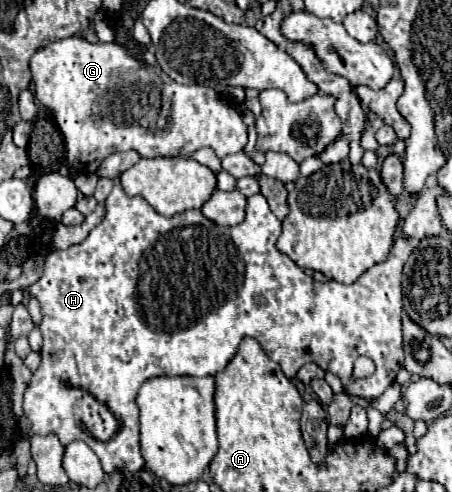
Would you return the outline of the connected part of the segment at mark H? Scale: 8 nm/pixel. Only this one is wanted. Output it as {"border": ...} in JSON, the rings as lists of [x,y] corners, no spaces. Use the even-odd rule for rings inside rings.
{"border":[[[116,176],[114,178],[114,188],[110,192],[110,196],[106,198],[106,216],[104,220],[86,236],[84,242],[76,244],[76,246],[70,246],[66,250],[52,250],[46,260],[44,260],[44,274],[38,282],[34,282],[32,286],[28,286],[24,292],[28,296],[34,296],[38,302],[40,302],[40,308],[42,308],[42,324],[40,324],[40,332],[44,336],[44,344],[42,344],[42,362],[40,362],[40,368],[34,372],[32,376],[32,382],[28,384],[26,388],[26,394],[24,394],[24,414],[30,422],[30,430],[32,434],[58,434],[60,442],[62,444],[70,444],[74,440],[84,440],[88,442],[88,446],[96,452],[96,456],[100,458],[102,462],[102,468],[106,474],[112,474],[116,470],[130,470],[130,472],[138,472],[140,468],[144,468],[144,458],[140,454],[140,420],[138,420],[138,406],[136,406],[136,394],[138,394],[138,388],[142,386],[142,382],[146,382],[148,378],[154,378],[154,376],[208,376],[208,374],[218,374],[226,368],[226,364],[234,358],[240,342],[244,336],[256,336],[258,344],[262,346],[262,350],[274,360],[280,364],[282,372],[288,376],[288,378],[294,378],[298,374],[298,370],[308,364],[308,362],[316,362],[322,370],[326,372],[332,372],[334,376],[338,376],[346,388],[348,394],[354,394],[354,396],[360,396],[360,398],[378,398],[396,378],[400,366],[404,366],[404,352],[402,352],[402,290],[400,290],[400,278],[402,278],[402,268],[408,260],[408,256],[412,254],[414,246],[406,240],[406,238],[396,238],[394,240],[394,246],[390,250],[390,258],[386,262],[380,262],[372,268],[368,268],[354,284],[340,284],[336,280],[328,280],[328,282],[316,282],[312,276],[306,276],[304,270],[292,262],[286,254],[278,252],[276,248],[276,240],[280,236],[280,228],[282,228],[282,222],[272,214],[272,210],[268,208],[268,202],[262,194],[256,194],[252,198],[248,198],[248,206],[246,206],[246,218],[242,224],[234,226],[234,228],[220,228],[218,224],[212,224],[208,218],[202,216],[200,210],[186,210],[182,214],[176,214],[172,218],[164,218],[160,214],[154,212],[154,208],[144,200],[144,198],[128,198],[126,192],[122,190],[120,186],[120,178]],[[358,356],[368,356],[374,360],[376,364],[376,372],[368,378],[354,378],[354,362]],[[58,384],[66,384],[66,386],[72,386],[72,388],[82,388],[86,392],[90,392],[96,400],[100,400],[108,410],[112,410],[112,414],[116,416],[116,420],[120,422],[120,428],[118,432],[114,434],[114,438],[106,440],[106,442],[100,442],[96,440],[90,432],[86,432],[80,424],[64,424],[64,386],[56,386]]]}

